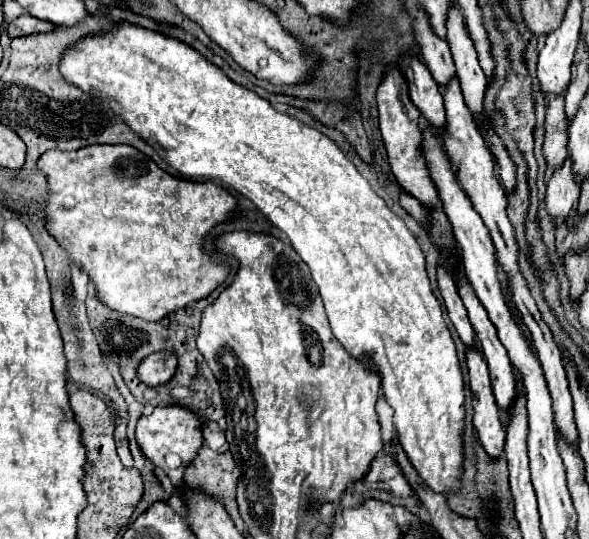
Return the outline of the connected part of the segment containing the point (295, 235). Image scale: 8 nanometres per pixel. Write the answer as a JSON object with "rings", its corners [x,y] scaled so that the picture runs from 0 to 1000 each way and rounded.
{"rings":[[[209,43],[199,58],[188,58],[182,65],[165,61],[165,65],[151,65],[151,69],[141,69],[138,76],[131,76],[121,91],[114,91],[107,98],[104,135],[107,135],[107,143],[121,158],[131,158],[144,173],[182,187],[188,195],[188,202],[229,247],[236,247],[297,317],[304,317],[314,328],[372,332],[379,343],[396,347],[402,358],[409,358],[419,369],[426,369],[450,395],[450,403],[457,403],[460,414],[470,425],[477,425],[494,443],[497,462],[525,492],[528,514],[538,525],[538,532],[542,532],[542,544],[545,544],[545,551],[552,558],[552,573],[555,573],[555,588],[559,588],[559,603],[562,603],[565,622],[576,629],[576,636],[593,651],[593,659],[599,666],[616,670],[616,673],[626,670],[623,685],[643,696],[650,737],[657,740],[657,748],[671,763],[667,766],[667,792],[674,800],[674,814],[677,814],[684,837],[691,840],[698,863],[705,866],[708,881],[739,915],[749,915],[749,918],[779,915],[779,907],[783,907],[783,878],[786,878],[786,792],[789,792],[789,729],[786,729],[786,722],[789,722],[789,707],[786,707],[786,692],[783,692],[783,677],[779,677],[779,662],[776,662],[776,647],[772,647],[769,625],[762,618],[759,599],[752,596],[749,566],[745,566],[742,551],[732,540],[728,514],[725,514],[725,503],[722,503],[722,473],[718,473],[711,451],[705,447],[701,432],[691,425],[684,406],[674,403],[667,391],[660,391],[654,373],[610,325],[610,317],[582,288],[582,280],[559,254],[552,254],[545,243],[538,243],[531,236],[521,236],[521,232],[508,228],[504,221],[467,206],[450,184],[436,180],[430,169],[423,169],[423,165],[396,154],[396,150],[389,150],[385,139],[372,124],[355,117],[341,98],[334,98],[321,83],[314,83],[314,80],[307,80],[301,72],[287,72],[287,69],[280,69],[273,61],[263,61],[263,58],[253,58],[253,54],[219,46],[219,43]]]}

